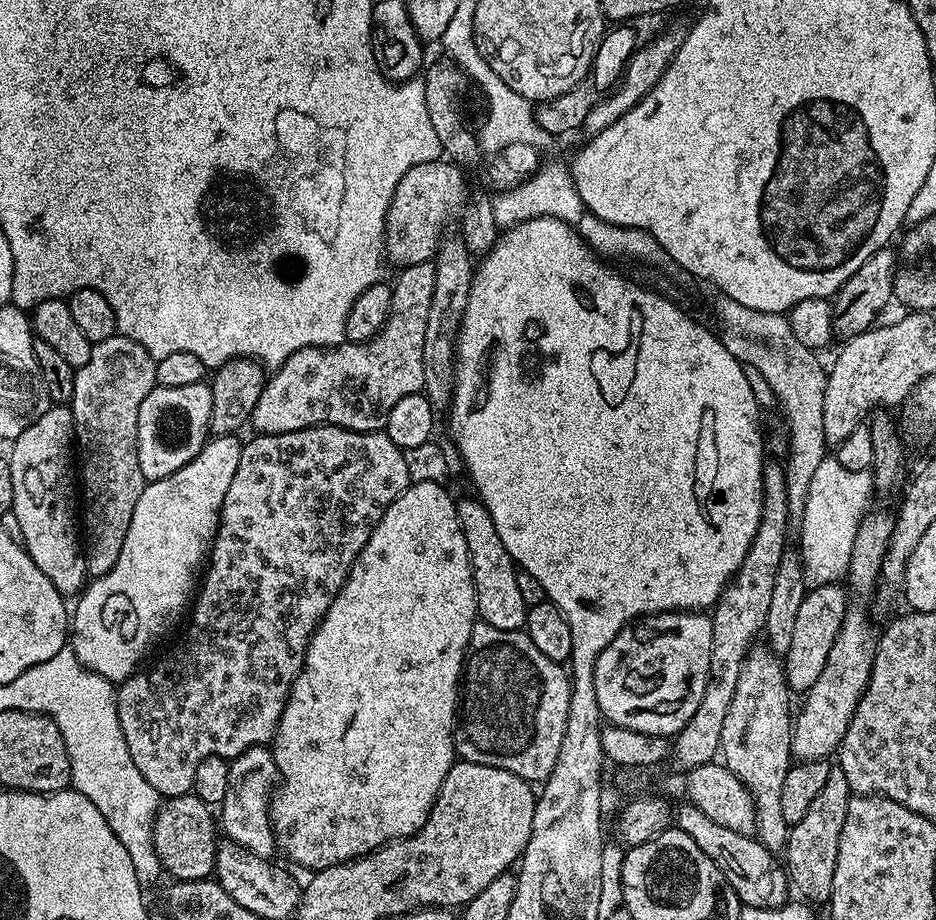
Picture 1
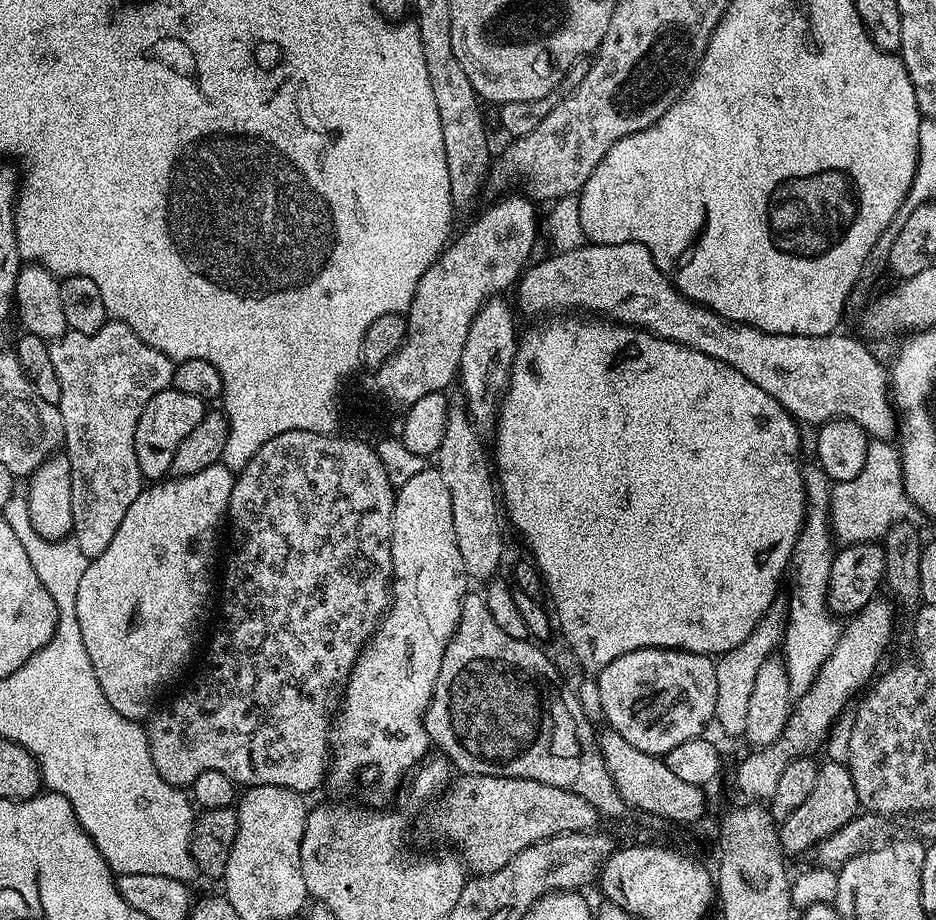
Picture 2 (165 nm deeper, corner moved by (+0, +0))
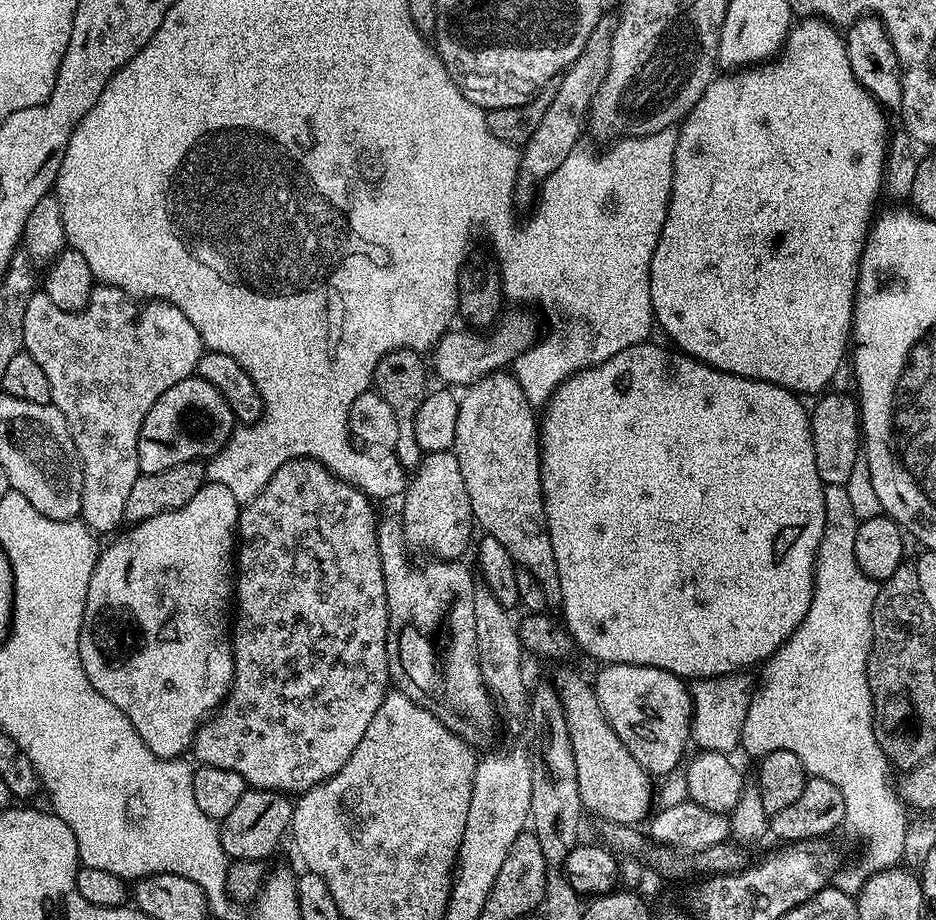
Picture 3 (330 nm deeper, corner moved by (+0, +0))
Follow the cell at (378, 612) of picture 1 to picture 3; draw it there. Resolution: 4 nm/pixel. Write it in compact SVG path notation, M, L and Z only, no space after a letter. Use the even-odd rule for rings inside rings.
M452 451L429 452L421 459L420 467L408 481L402 503L404 539L413 549L432 552L428 554L437 560L460 560L468 543L470 548L472 528L474 532L470 498L466 494L466 482L462 482L462 470L458 470L458 458Z

